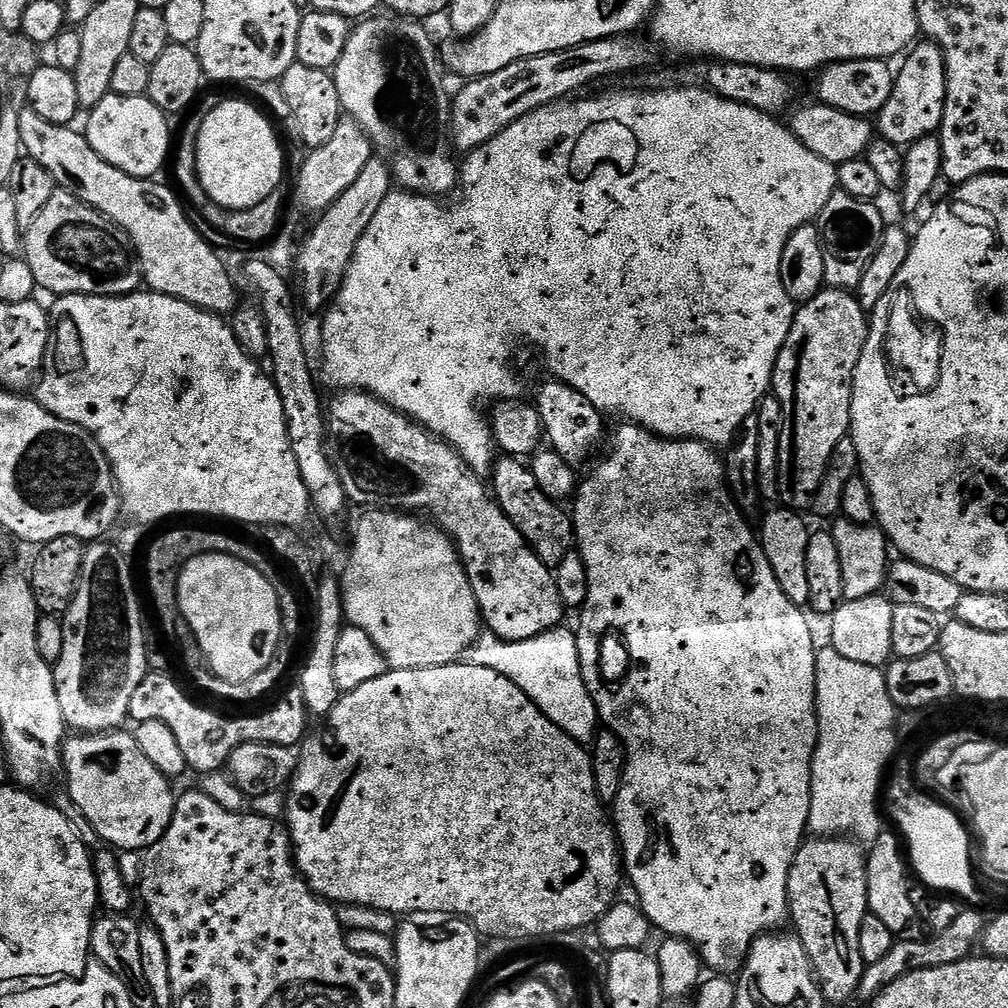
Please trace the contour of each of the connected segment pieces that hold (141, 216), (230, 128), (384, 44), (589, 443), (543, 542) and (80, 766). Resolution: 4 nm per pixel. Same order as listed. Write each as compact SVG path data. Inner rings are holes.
M31 106L19 109L20 147L27 159L45 168L54 178L57 189L69 192L83 204L89 204L95 212L101 212L128 235L135 259L140 262L143 283L151 291L190 302L207 312L235 312L238 301L232 289L232 276L220 261L219 254L188 221L181 197L175 191L172 193L166 185L159 184L159 179L131 176L110 166L110 162L102 159L90 146L87 135L74 129L46 122L42 114L35 112Z
M225 99L206 114L198 134L198 178L214 203L223 208L233 208L235 212L258 206L258 202L281 187L280 179L284 176L284 152L272 129L273 121L255 103L252 104Z
M387 14L388 16L373 15L371 18L364 18L359 21L360 24L351 29L348 33L348 41L346 42L346 50L342 50L342 58L338 58L334 75L336 85L338 86L338 98L340 99L340 107L351 119L355 120L356 125L361 128L368 139L372 141L373 149L381 157L386 158L392 171L392 179L401 189L410 192L419 192L421 196L435 196L444 198L444 195L458 184L458 164L452 161L454 157L453 149L450 147L450 117L452 115L452 102L450 92L444 89L444 80L440 77L442 73L442 61L438 55L438 44L432 41L430 33L424 29L425 25L421 21L413 20L407 16L398 16L395 14Z
M548 378L548 381L537 390L534 406L542 418L547 443L552 443L549 444L551 451L566 458L568 464L580 466L583 460L590 459L599 450L600 443L601 448L605 443L605 417L600 409L594 406L594 402L590 402L590 398L586 398L586 394L578 394L578 390L566 386L561 380Z
M500 458L495 461L490 473L490 488L494 499L500 508L514 522L514 526L522 534L524 543L538 554L542 563L555 570L558 562L566 558L568 552L574 548L574 529L572 518L567 511L564 512L557 501L546 498L542 490L538 490L538 482L534 482L531 467L520 458ZM496 491L496 492L495 492Z
M128 730L115 732L93 732L91 734L72 734L62 745L62 776L68 779L66 791L78 810L89 820L105 845L120 852L139 852L152 848L172 821L177 793L172 792L169 777L163 776L142 754L135 735Z

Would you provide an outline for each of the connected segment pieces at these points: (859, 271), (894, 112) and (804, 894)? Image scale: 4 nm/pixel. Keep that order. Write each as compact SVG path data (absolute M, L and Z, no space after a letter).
M839 190L833 194L830 202L826 202L826 206L822 206L818 227L824 251L824 283L827 287L855 290L862 282L866 266L870 266L874 254L878 254L886 227L886 219L876 206L871 200L850 198L850 194Z
M917 43L903 57L903 60L905 59L904 65L901 66L900 72L898 68L895 73L890 98L886 102L886 106L882 106L882 110L878 113L878 121L880 120L880 128L878 124L879 135L892 144L907 146L918 142L918 138L937 135L944 117L946 82L948 81L946 78L946 62L942 50L936 43L923 43Z
M812 838L800 845L794 862L790 866L788 879L788 910L791 923L796 923L795 935L800 937L802 946L816 973L820 993L829 1005L844 1004L860 991L864 977L865 963L862 950L858 950L858 930L868 910L868 861L865 849L852 838Z

